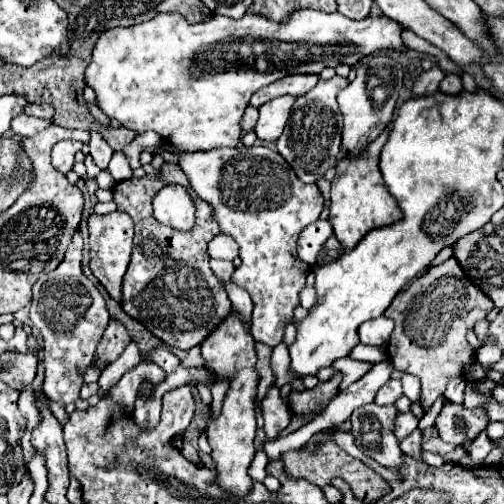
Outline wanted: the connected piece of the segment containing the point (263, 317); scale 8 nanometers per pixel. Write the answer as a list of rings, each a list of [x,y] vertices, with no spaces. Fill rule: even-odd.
[[[170,146],[170,154],[178,158],[178,166],[184,170],[190,186],[194,188],[196,196],[212,206],[212,218],[220,226],[220,234],[226,234],[236,240],[240,246],[240,260],[242,266],[236,268],[232,282],[244,288],[254,302],[252,326],[250,332],[256,342],[264,342],[268,346],[278,346],[282,342],[284,322],[292,318],[292,310],[300,304],[298,292],[304,288],[306,276],[310,274],[310,266],[304,264],[296,254],[296,240],[302,228],[310,222],[316,222],[322,208],[324,198],[320,196],[318,188],[312,184],[304,184],[288,162],[274,150],[266,146],[252,146],[252,148],[214,148],[208,152],[184,152],[176,146]]]

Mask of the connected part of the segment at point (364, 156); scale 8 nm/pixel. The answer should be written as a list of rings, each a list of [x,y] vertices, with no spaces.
[[[386,126],[380,132],[380,136],[364,148],[364,152],[352,154],[352,158],[348,158],[348,154],[344,154],[336,166],[336,176],[332,180],[332,196],[330,196],[332,204],[330,204],[328,222],[332,224],[338,242],[346,250],[352,250],[360,242],[360,238],[364,234],[368,234],[370,230],[388,226],[402,218],[398,202],[386,190],[386,186],[382,182],[382,174],[378,170],[378,156],[380,156],[382,146],[386,144],[388,136],[390,136],[390,128]]]

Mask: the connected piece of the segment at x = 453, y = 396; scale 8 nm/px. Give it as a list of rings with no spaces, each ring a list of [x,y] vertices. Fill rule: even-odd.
[[[458,378],[458,380],[454,380],[452,384],[448,384],[448,390],[444,392],[444,396],[450,400],[450,402],[456,402],[456,404],[460,404],[462,402],[462,394],[464,394],[464,378]]]

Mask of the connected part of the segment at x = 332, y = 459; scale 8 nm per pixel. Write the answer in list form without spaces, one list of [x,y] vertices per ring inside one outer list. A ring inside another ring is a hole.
[[[350,420],[342,422],[340,426],[336,428],[330,428],[330,430],[324,430],[324,442],[320,442],[320,446],[316,446],[314,452],[306,450],[306,448],[300,448],[300,450],[290,450],[286,454],[282,454],[282,462],[284,462],[284,472],[288,476],[288,480],[308,480],[310,484],[316,484],[320,488],[328,486],[332,482],[332,478],[344,478],[354,494],[358,498],[362,498],[364,502],[374,502],[376,498],[380,498],[382,494],[388,492],[388,484],[384,478],[380,478],[372,468],[368,468],[364,462],[360,460],[354,460],[352,456],[348,456],[344,450],[340,450],[340,446],[336,446],[334,440],[330,440],[330,434],[334,432],[342,432],[342,430],[350,430]]]

